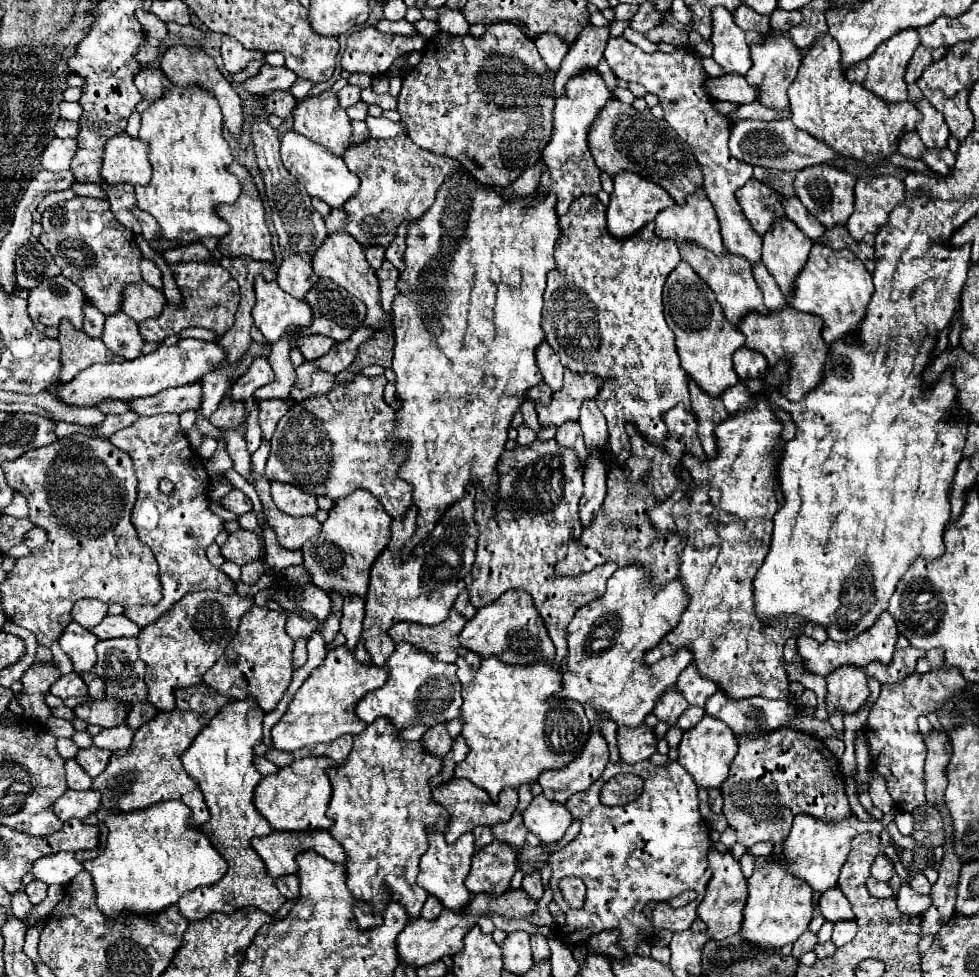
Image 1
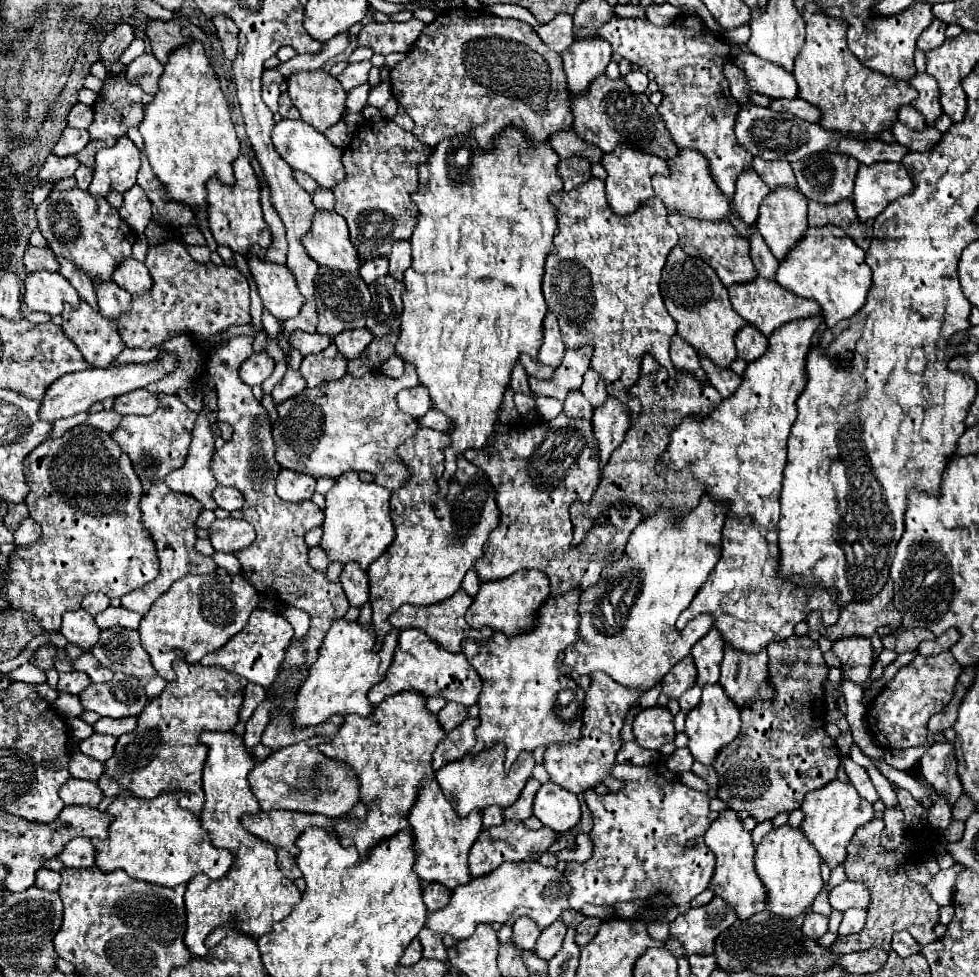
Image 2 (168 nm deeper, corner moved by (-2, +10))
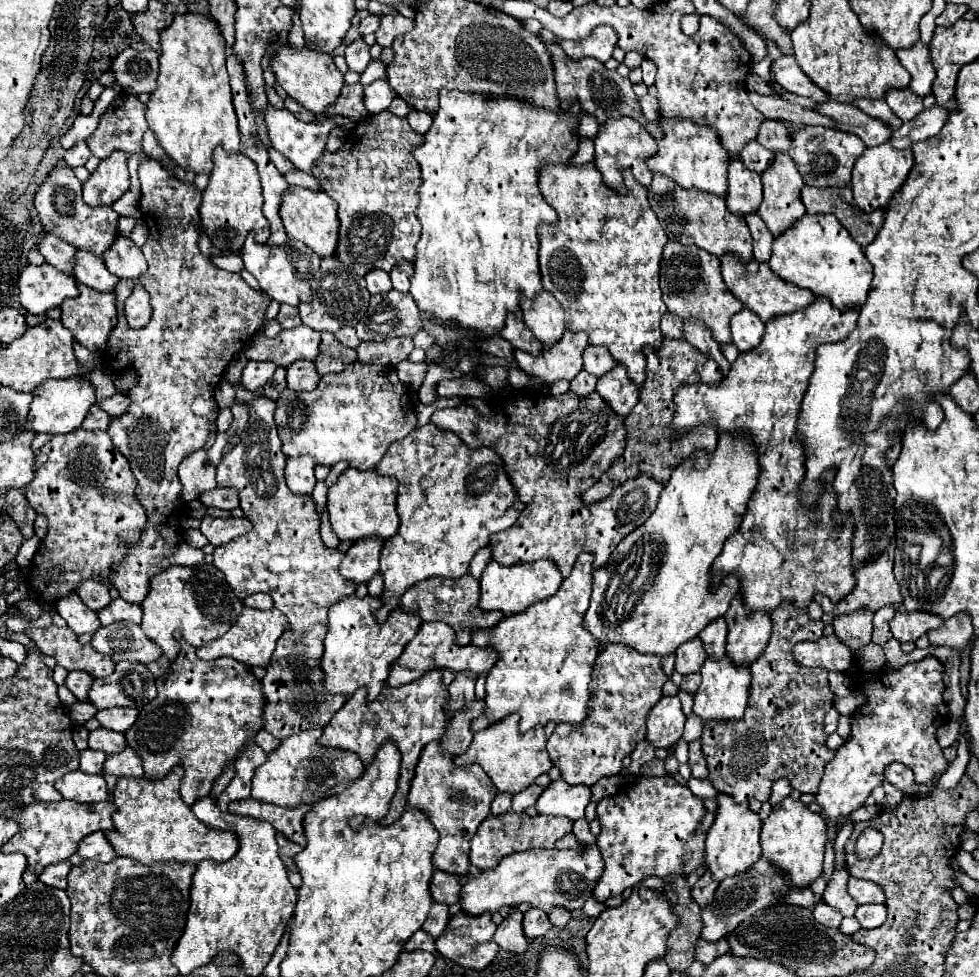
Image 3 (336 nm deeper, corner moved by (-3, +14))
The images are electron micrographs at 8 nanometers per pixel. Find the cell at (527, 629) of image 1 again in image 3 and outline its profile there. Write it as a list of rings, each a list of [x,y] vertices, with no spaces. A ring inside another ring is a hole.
[[[538,559],[532,563],[520,563],[514,567],[502,567],[496,561],[490,561],[480,579],[480,609],[482,611],[502,611],[504,615],[526,609],[530,603],[552,597],[562,583],[562,575],[554,563],[548,559]]]

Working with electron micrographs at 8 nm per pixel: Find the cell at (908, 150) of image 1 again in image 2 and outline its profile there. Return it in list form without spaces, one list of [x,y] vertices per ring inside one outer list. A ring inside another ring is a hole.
[[[911,105],[901,107],[901,109],[897,111],[897,119],[899,119],[905,127],[915,129],[915,131],[921,131],[921,129],[927,127],[927,125],[925,125],[925,117],[921,117],[921,113],[917,113],[917,109],[913,109]]]

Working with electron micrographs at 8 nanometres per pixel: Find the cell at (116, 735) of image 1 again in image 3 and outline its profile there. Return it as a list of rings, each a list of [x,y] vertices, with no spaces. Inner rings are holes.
[[[112,707],[96,713],[96,719],[100,721],[102,727],[112,729],[112,731],[126,731],[134,721],[138,719],[138,709],[130,707]]]

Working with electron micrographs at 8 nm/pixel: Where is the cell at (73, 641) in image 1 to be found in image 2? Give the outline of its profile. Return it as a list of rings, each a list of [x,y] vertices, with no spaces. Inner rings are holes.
[[[77,609],[63,615],[61,633],[67,637],[69,643],[75,643],[83,651],[89,651],[99,641],[101,629],[95,625],[95,619],[85,613],[85,609]]]

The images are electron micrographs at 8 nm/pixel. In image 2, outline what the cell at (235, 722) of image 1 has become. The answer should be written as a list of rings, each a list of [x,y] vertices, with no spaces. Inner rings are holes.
[[[203,733],[201,743],[209,747],[207,763],[203,769],[203,791],[205,791],[205,803],[203,811],[199,813],[201,827],[209,833],[215,847],[223,847],[233,853],[235,861],[231,865],[231,871],[221,879],[210,879],[205,875],[198,875],[189,881],[185,891],[185,907],[187,907],[187,933],[185,933],[185,945],[189,945],[189,951],[193,957],[207,955],[205,939],[209,933],[213,933],[217,927],[235,921],[237,929],[245,935],[251,935],[253,939],[259,939],[267,933],[271,933],[271,925],[279,923],[287,917],[287,913],[301,901],[301,893],[295,887],[291,879],[287,879],[279,867],[273,845],[267,841],[255,837],[253,833],[245,831],[241,827],[241,815],[247,813],[259,813],[257,799],[253,797],[253,791],[249,789],[247,773],[253,769],[255,761],[247,753],[243,739],[229,733]]]

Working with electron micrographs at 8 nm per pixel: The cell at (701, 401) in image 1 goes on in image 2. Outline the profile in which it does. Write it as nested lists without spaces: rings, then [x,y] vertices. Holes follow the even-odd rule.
[[[677,335],[671,339],[671,361],[675,367],[681,367],[685,371],[689,369],[691,373],[695,373],[695,377],[707,381],[705,371],[699,365],[697,351],[693,347],[689,347],[687,341],[681,341],[681,337],[677,337]]]

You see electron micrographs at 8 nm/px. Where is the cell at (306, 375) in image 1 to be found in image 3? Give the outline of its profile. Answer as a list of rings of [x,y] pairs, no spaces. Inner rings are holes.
[[[322,333],[320,353],[314,359],[314,365],[316,365],[316,371],[320,377],[326,373],[340,373],[354,361],[356,361],[354,349],[336,341],[336,337],[332,333]]]

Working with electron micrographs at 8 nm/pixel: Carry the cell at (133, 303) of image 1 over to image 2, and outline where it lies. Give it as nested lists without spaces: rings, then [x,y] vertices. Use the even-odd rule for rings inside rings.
[[[127,257],[113,273],[113,281],[129,291],[131,295],[141,295],[151,289],[153,279],[145,267],[145,263],[137,261],[135,257]]]

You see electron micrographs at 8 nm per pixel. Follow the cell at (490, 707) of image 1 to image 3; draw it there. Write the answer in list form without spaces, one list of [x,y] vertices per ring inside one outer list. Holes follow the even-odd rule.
[[[582,553],[574,563],[572,573],[562,581],[560,589],[552,597],[504,617],[492,629],[470,633],[472,645],[490,647],[498,653],[498,661],[486,679],[486,709],[472,721],[472,733],[484,731],[512,713],[520,715],[520,733],[544,727],[550,721],[556,725],[580,725],[584,721],[592,667],[598,655],[598,641],[594,641],[594,637],[590,637],[582,627],[590,593],[592,557],[590,553]]]

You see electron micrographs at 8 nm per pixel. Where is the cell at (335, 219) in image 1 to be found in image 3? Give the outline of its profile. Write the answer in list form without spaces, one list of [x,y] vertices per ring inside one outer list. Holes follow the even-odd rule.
[[[294,171],[286,175],[286,181],[290,185],[298,185],[298,187],[306,187],[306,189],[320,189],[318,187],[318,179],[314,179],[310,173],[302,173],[302,171]]]

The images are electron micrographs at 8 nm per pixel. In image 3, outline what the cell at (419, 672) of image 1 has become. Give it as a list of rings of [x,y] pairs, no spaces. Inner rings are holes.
[[[432,621],[432,623],[422,623],[422,627],[418,629],[418,633],[414,635],[414,639],[406,645],[406,649],[402,651],[402,655],[394,661],[390,675],[386,679],[386,687],[402,687],[406,683],[412,683],[414,679],[426,675],[428,671],[452,671],[452,673],[472,673],[476,677],[480,677],[482,673],[488,673],[494,667],[494,653],[488,653],[488,649],[480,649],[474,645],[466,645],[460,647],[454,643],[454,635],[452,629],[442,623],[442,621]]]

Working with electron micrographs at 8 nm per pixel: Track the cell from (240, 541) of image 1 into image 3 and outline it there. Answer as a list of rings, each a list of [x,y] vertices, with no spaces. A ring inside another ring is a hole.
[[[206,515],[202,519],[202,525],[200,525],[200,531],[204,533],[204,537],[214,545],[224,545],[240,535],[246,535],[252,531],[252,525],[246,517],[242,519],[236,519],[236,517],[228,517],[228,519],[218,519],[218,517],[210,517]]]

